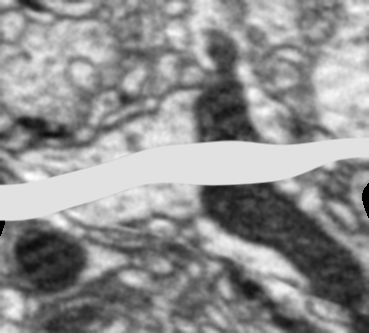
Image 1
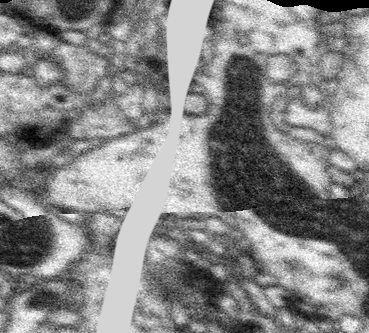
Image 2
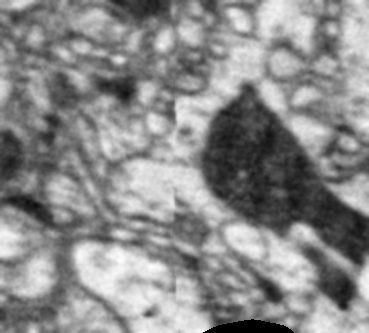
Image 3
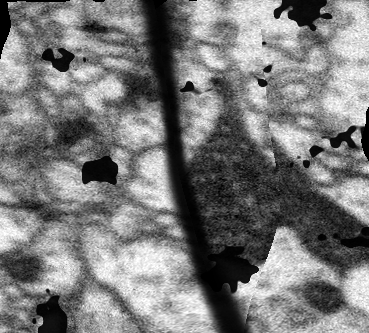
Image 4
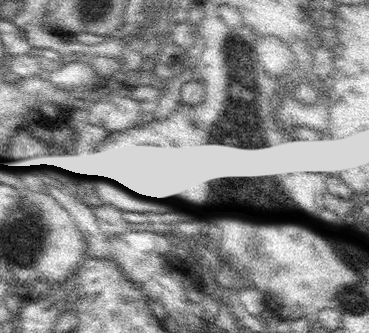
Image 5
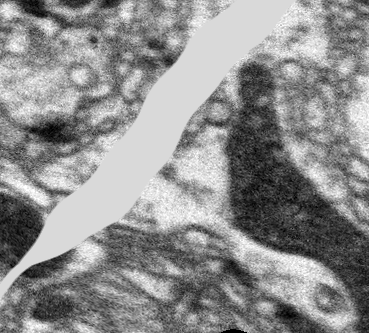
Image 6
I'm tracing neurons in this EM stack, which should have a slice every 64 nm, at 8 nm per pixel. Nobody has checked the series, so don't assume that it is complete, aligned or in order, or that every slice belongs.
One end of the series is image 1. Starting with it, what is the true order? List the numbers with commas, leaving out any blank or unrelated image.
1, 6, 2, 5, 4, 3

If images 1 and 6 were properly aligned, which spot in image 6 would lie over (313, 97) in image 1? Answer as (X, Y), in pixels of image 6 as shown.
(344, 124)

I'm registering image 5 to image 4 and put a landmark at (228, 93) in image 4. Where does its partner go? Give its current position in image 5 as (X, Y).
(244, 60)

